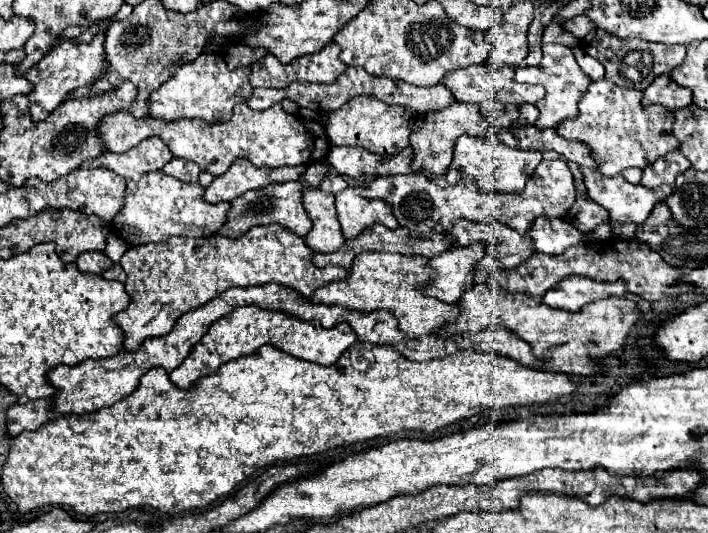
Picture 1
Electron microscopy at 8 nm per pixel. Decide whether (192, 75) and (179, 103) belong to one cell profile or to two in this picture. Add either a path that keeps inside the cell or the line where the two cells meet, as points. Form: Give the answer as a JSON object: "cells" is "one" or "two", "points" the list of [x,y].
{"cells":"one","points":[[181,95]]}

